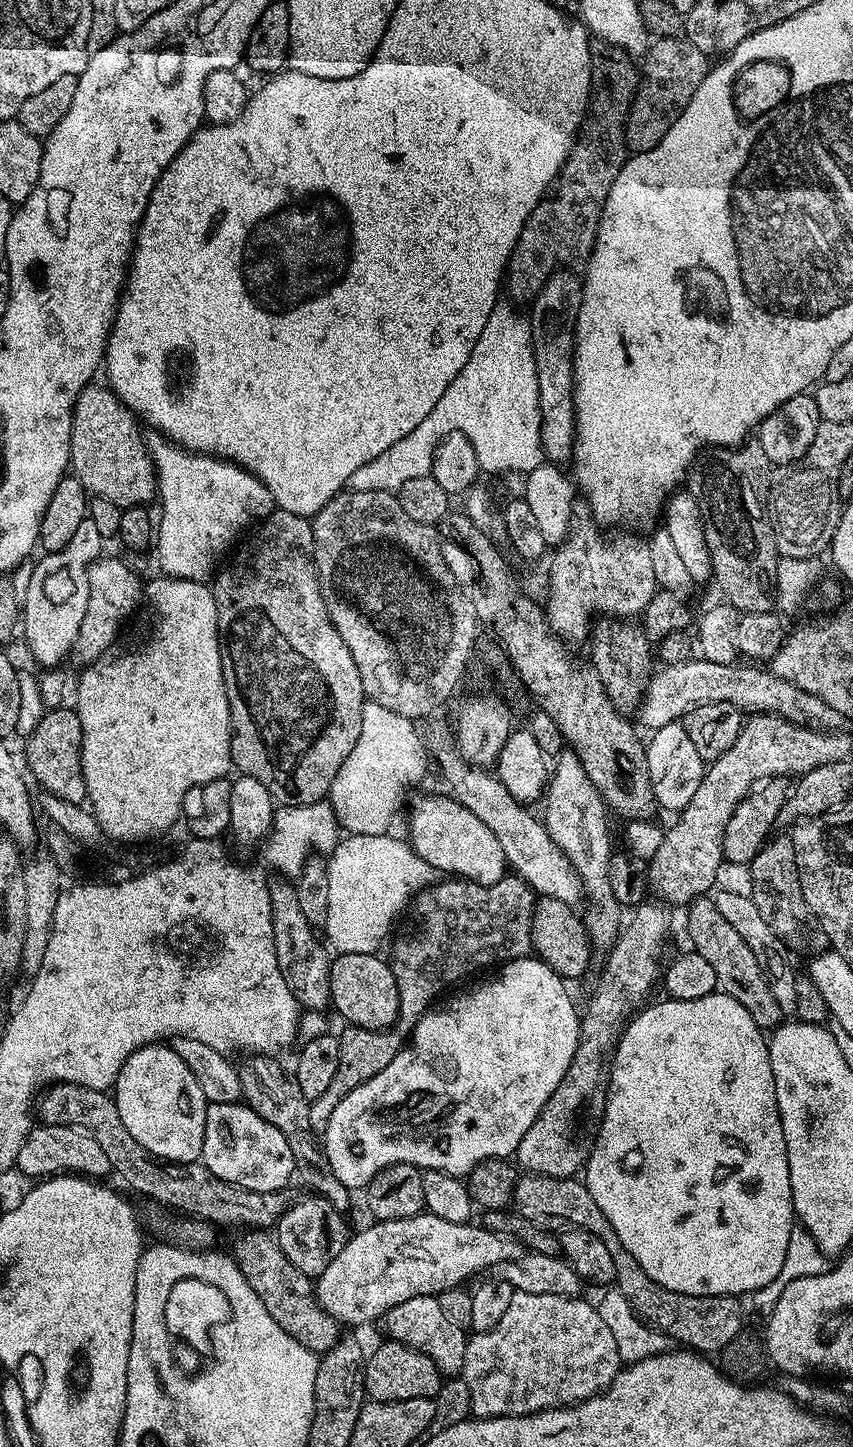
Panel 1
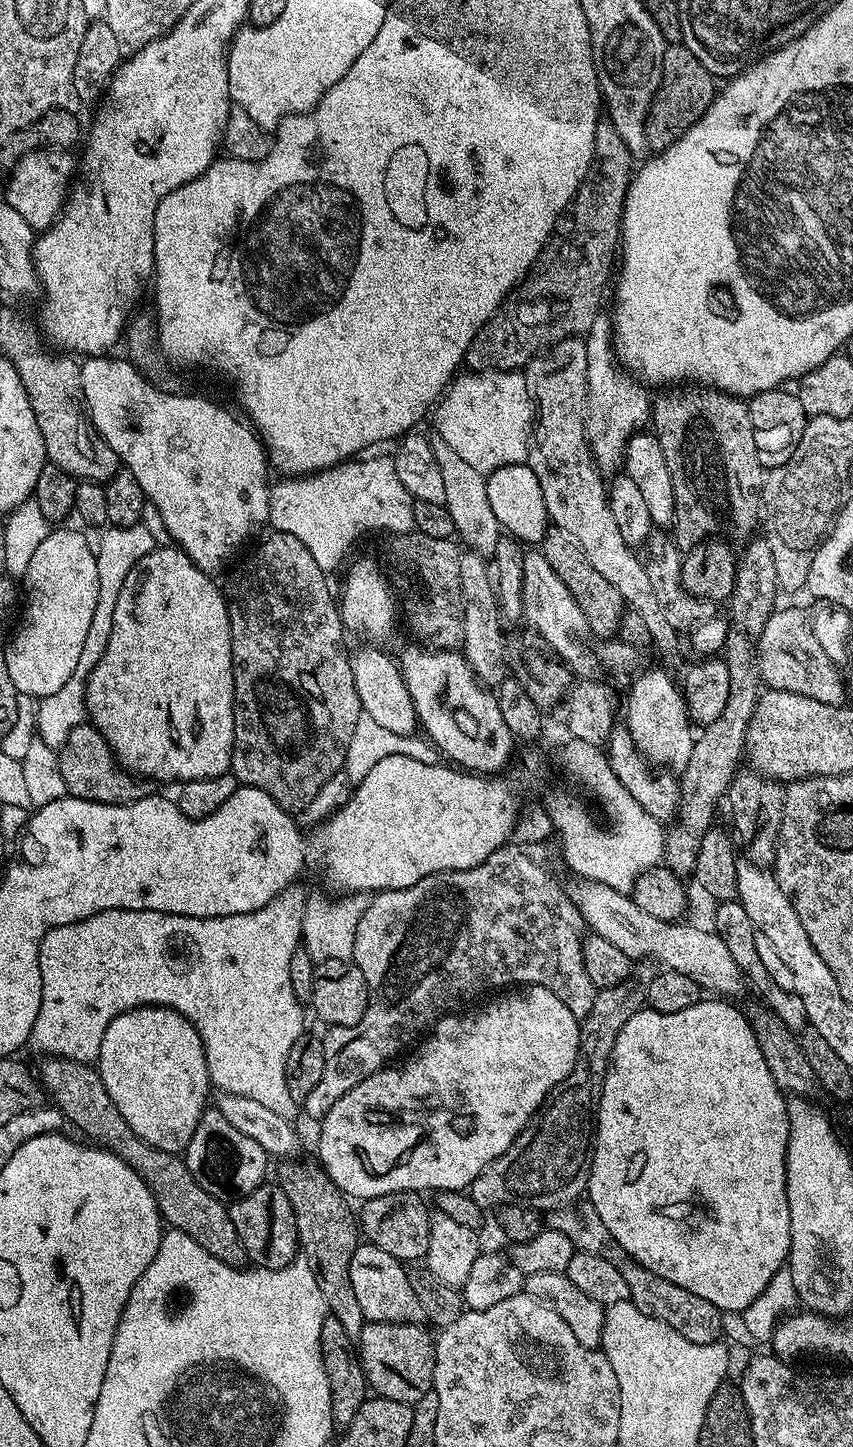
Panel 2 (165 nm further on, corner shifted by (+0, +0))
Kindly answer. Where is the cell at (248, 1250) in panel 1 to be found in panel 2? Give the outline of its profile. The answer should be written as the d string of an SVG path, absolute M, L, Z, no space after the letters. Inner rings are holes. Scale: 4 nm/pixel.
M60 1056L41 1059L38 1080L52 1094L55 1107L64 1114L65 1121L77 1124L85 1132L89 1141L103 1146L109 1152L124 1159L131 1168L150 1186L154 1194L154 1202L158 1206L165 1225L177 1232L190 1234L202 1250L210 1250L214 1258L233 1266L245 1263L244 1247L240 1244L238 1234L234 1230L234 1222L230 1222L229 1205L219 1196L212 1196L190 1174L188 1161L183 1155L166 1150L158 1150L150 1146L130 1126L126 1126L126 1118L114 1106L114 1098L106 1090L99 1071L92 1064L83 1064L77 1060L63 1060Z

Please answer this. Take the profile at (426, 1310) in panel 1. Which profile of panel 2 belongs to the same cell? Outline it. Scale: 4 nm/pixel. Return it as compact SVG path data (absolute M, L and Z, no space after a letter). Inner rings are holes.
M367 1242L357 1243L350 1258L350 1286L354 1286L354 1298L358 1298L359 1304L362 1305L365 1321L395 1324L425 1323L424 1307L410 1286L408 1271L402 1261L386 1254L386 1250Z

